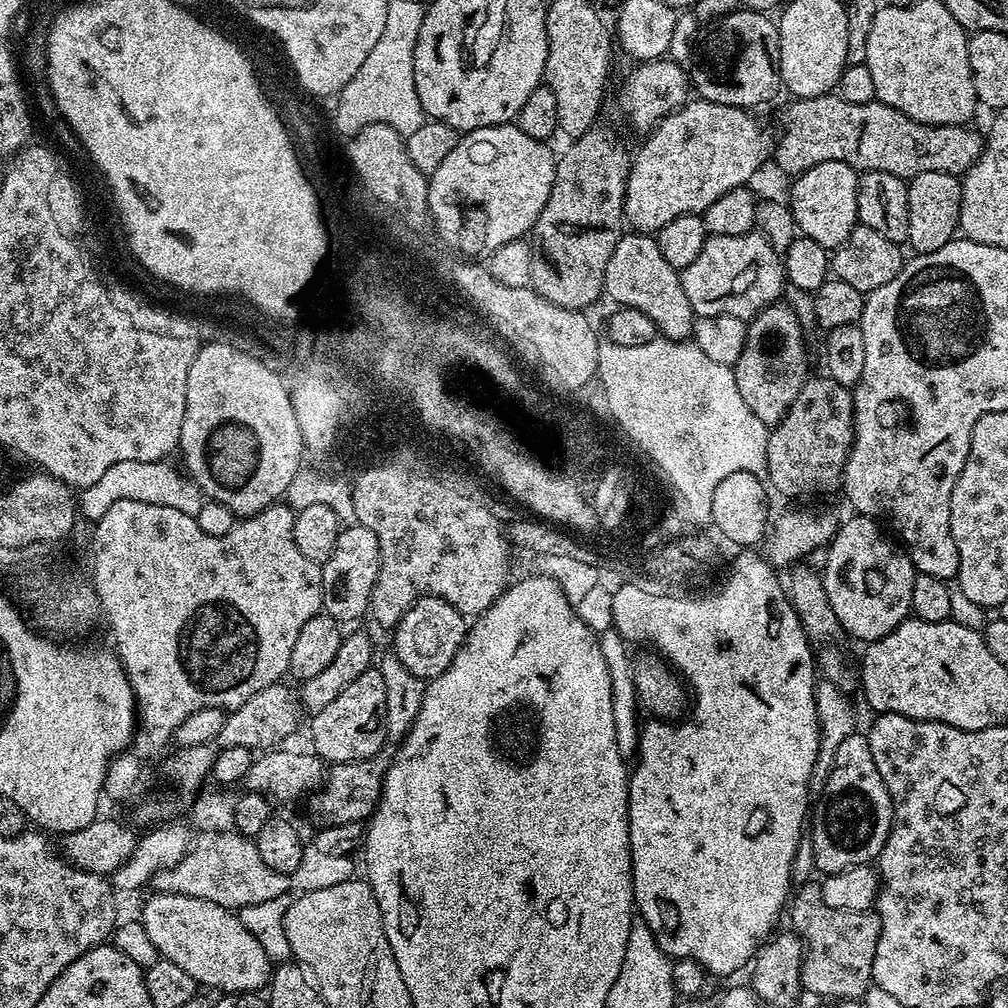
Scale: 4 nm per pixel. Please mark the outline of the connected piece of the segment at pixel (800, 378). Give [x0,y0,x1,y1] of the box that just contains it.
[734,302,809,426]

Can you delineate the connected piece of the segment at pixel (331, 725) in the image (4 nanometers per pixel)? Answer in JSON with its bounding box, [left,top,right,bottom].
[311,666,386,765]

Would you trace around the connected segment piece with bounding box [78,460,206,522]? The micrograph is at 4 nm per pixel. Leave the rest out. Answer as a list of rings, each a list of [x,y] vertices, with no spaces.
[[[164,460],[154,462],[118,462],[118,466],[110,466],[106,474],[90,490],[84,490],[78,496],[78,512],[89,522],[95,522],[114,506],[114,502],[137,500],[154,506],[171,506],[174,510],[182,510],[182,514],[196,516],[202,510],[205,495],[200,487],[192,481],[179,467],[171,468]]]

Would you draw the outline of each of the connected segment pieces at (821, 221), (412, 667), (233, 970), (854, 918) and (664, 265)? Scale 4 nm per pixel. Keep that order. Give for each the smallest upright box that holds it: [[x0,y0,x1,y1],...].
[[790,162,857,250],[391,596,469,682],[138,892,273,994],[790,882,880,1002],[603,235,694,341]]

